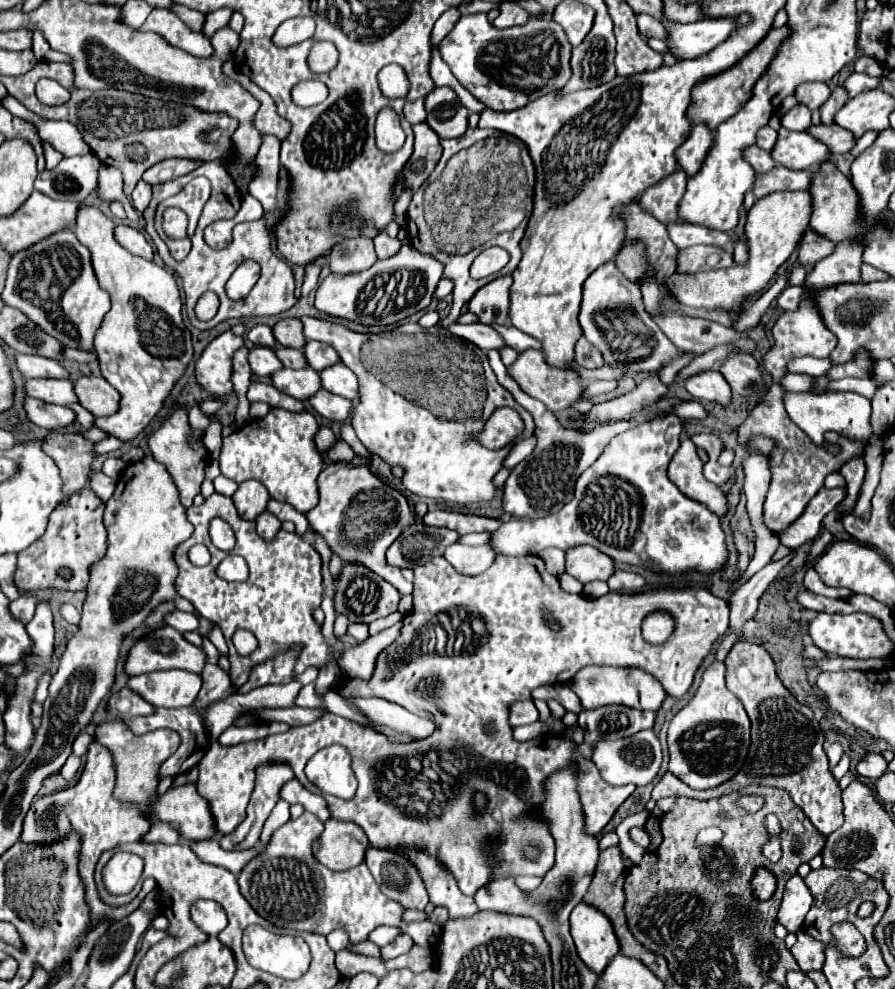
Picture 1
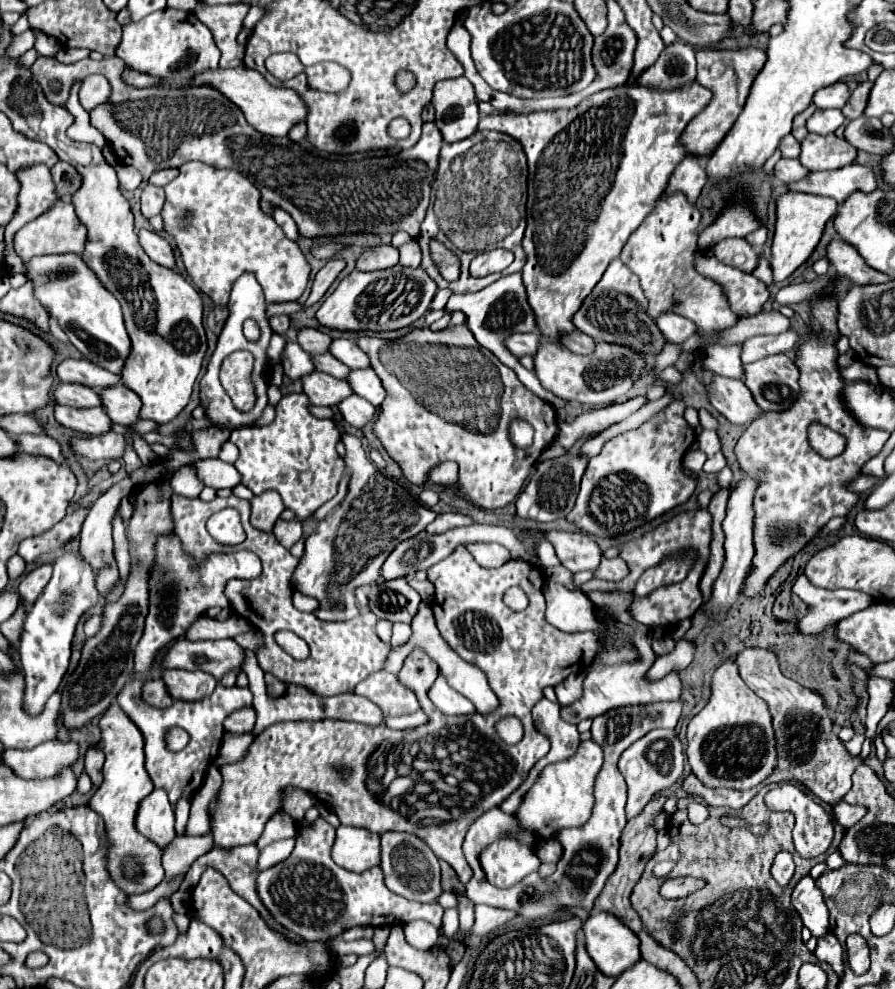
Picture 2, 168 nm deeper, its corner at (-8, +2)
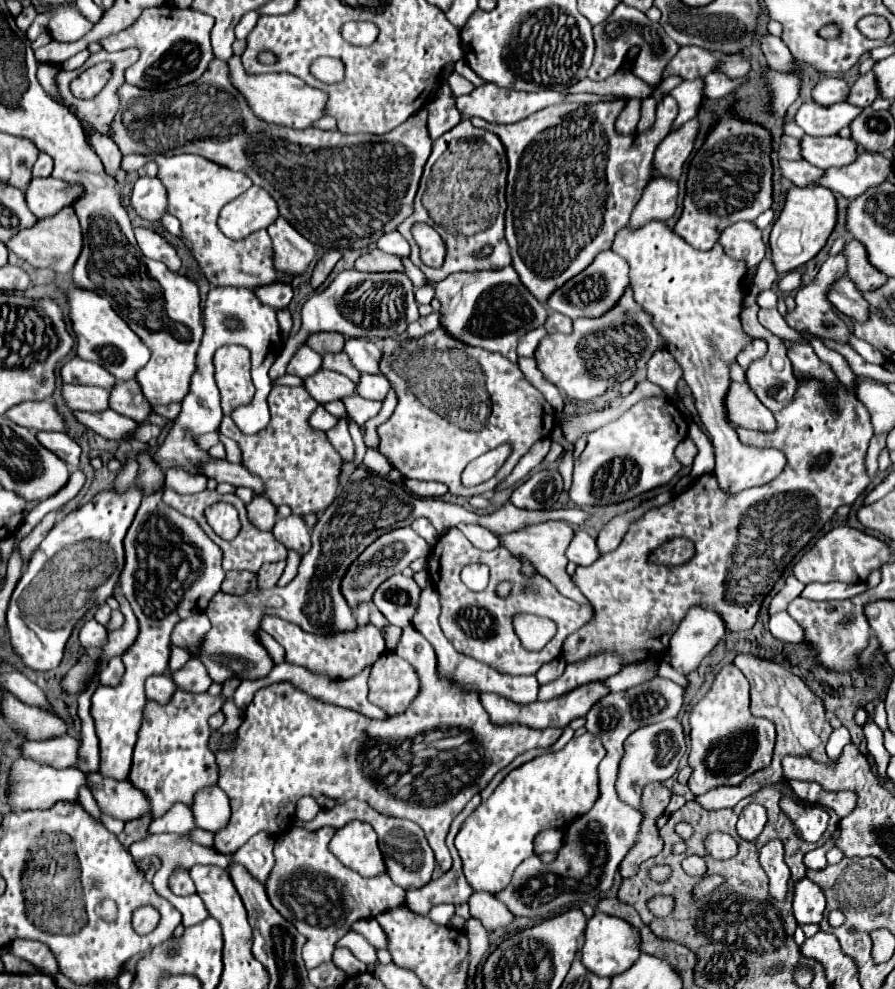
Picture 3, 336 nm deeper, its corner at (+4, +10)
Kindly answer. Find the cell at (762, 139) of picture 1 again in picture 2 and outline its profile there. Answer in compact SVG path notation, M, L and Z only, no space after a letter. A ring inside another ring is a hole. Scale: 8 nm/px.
M792 135L782 137L782 141L780 141L778 147L782 151L782 157L798 157L798 153L800 153L800 143Z

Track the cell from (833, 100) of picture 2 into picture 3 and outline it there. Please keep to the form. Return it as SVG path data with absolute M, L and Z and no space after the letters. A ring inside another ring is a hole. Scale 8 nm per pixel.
M826 77L814 87L812 97L820 105L834 105L834 103L846 101L848 93L850 93L850 87L848 87L848 83L844 79L840 79L840 77Z

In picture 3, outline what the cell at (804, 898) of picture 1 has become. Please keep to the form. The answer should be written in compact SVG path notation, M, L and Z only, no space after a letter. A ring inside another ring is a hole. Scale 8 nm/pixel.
M802 879L796 883L794 891L794 917L798 925L820 923L826 909L826 897L822 889L810 879Z

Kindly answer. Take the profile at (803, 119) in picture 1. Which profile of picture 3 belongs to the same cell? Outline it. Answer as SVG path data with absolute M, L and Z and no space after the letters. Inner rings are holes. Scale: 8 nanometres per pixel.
M804 103L796 113L796 123L812 137L836 135L840 129L850 127L850 123L862 113L862 107L852 103L836 103L836 105L818 105Z

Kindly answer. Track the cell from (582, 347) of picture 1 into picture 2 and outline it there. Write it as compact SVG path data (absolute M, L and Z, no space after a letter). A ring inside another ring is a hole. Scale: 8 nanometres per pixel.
M582 331L564 335L562 343L564 343L564 347L568 347L576 355L592 355L594 349L596 349L596 341L592 337L588 337L588 335L584 335Z

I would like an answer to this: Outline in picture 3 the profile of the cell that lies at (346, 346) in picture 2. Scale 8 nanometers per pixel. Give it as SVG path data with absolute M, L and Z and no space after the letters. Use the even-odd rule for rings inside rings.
M346 339L344 351L352 359L354 367L360 373L380 373L380 359L382 359L382 349L376 341L370 339Z

